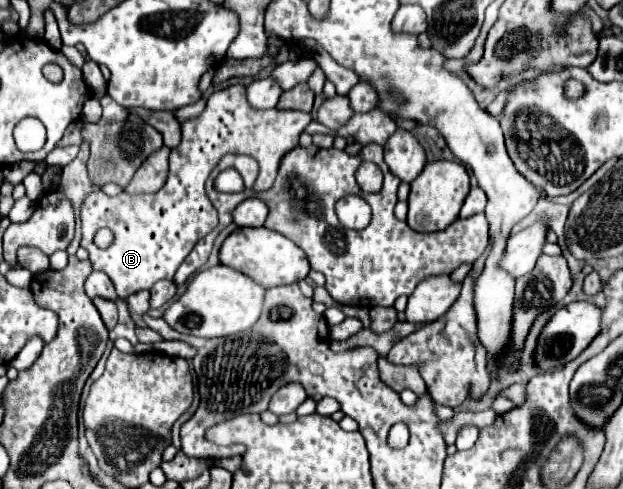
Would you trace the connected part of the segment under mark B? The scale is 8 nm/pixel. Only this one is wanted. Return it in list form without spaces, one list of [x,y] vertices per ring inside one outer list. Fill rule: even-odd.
[[[244,85],[214,91],[208,97],[206,109],[198,117],[182,123],[182,143],[170,153],[170,175],[158,193],[136,197],[120,193],[116,197],[108,197],[102,191],[92,191],[86,195],[80,207],[80,245],[90,253],[92,267],[104,271],[112,279],[120,297],[150,289],[160,279],[172,279],[196,241],[216,227],[216,209],[210,205],[204,187],[218,161],[226,153],[256,159],[260,175],[254,183],[254,191],[268,191],[278,177],[282,157],[298,145],[298,137],[310,119],[310,113],[300,111],[254,111],[246,101]],[[102,227],[108,227],[114,233],[114,241],[108,249],[100,249],[94,243],[94,235]]]

